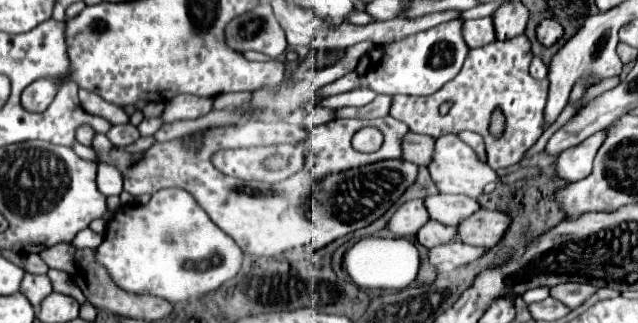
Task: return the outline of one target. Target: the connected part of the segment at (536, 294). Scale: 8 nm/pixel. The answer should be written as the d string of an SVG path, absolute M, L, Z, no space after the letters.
M540 287L540 289L530 289L530 291L526 291L522 297L524 297L524 301L526 303L534 303L534 301L544 301L546 297L548 297L548 287Z

